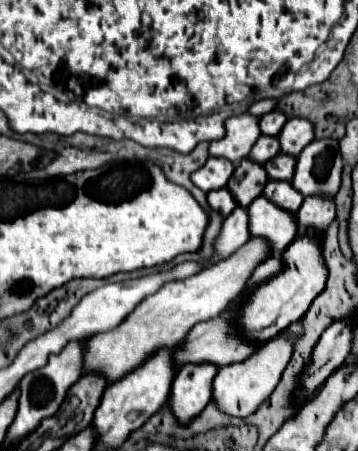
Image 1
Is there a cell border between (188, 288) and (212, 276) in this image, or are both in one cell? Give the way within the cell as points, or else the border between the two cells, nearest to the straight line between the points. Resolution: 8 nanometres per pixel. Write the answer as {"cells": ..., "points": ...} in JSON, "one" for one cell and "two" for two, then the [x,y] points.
{"cells":"one","points":[[201,288]]}

